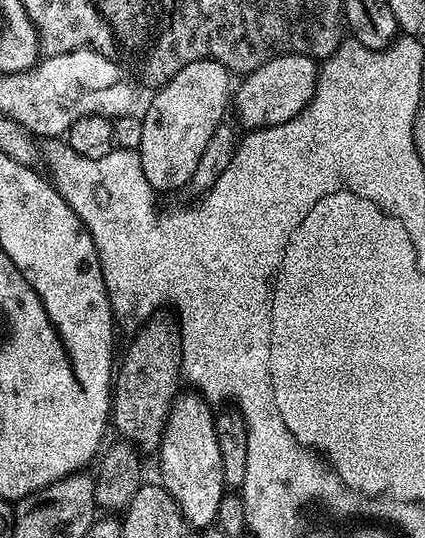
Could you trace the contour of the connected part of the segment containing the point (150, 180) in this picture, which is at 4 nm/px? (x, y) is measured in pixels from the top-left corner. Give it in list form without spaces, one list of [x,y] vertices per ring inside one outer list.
[[[210,58],[203,60],[195,60],[191,64],[187,64],[183,68],[179,68],[179,72],[175,72],[175,76],[171,76],[171,80],[167,80],[165,85],[156,91],[157,95],[149,102],[149,107],[146,108],[145,114],[140,115],[141,123],[143,124],[143,137],[139,139],[139,148],[136,150],[141,163],[143,164],[143,176],[147,176],[147,184],[151,184],[154,192],[161,192],[161,190],[177,190],[180,186],[188,187],[193,180],[193,173],[195,168],[199,168],[199,160],[203,156],[203,148],[207,148],[207,140],[211,140],[211,136],[215,132],[215,128],[226,117],[225,109],[230,109],[231,106],[231,86],[229,90],[229,78],[231,72],[223,64],[219,64]]]

